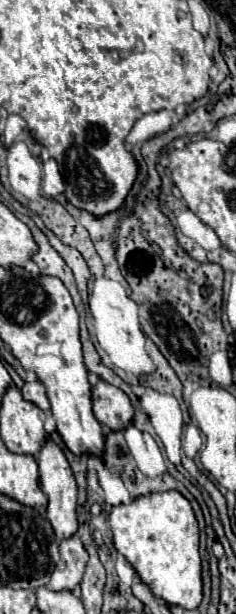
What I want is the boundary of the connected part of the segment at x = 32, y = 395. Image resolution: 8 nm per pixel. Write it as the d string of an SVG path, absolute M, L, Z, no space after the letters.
M35 380L35 382L25 382L25 386L21 388L21 394L25 400L33 402L35 406L39 406L43 412L49 412L49 400L45 396L45 386Z

